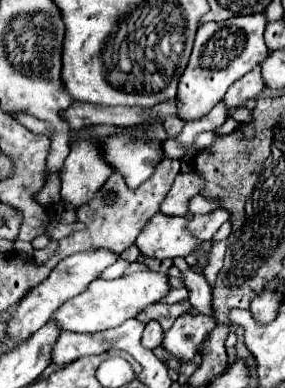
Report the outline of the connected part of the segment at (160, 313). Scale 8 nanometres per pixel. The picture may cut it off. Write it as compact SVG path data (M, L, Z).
M189 299L175 303L175 304L163 304L156 303L145 307L137 319L143 319L143 323L147 323L150 320L157 320L164 331L167 331L173 325L175 319L184 313L188 313L192 309Z

